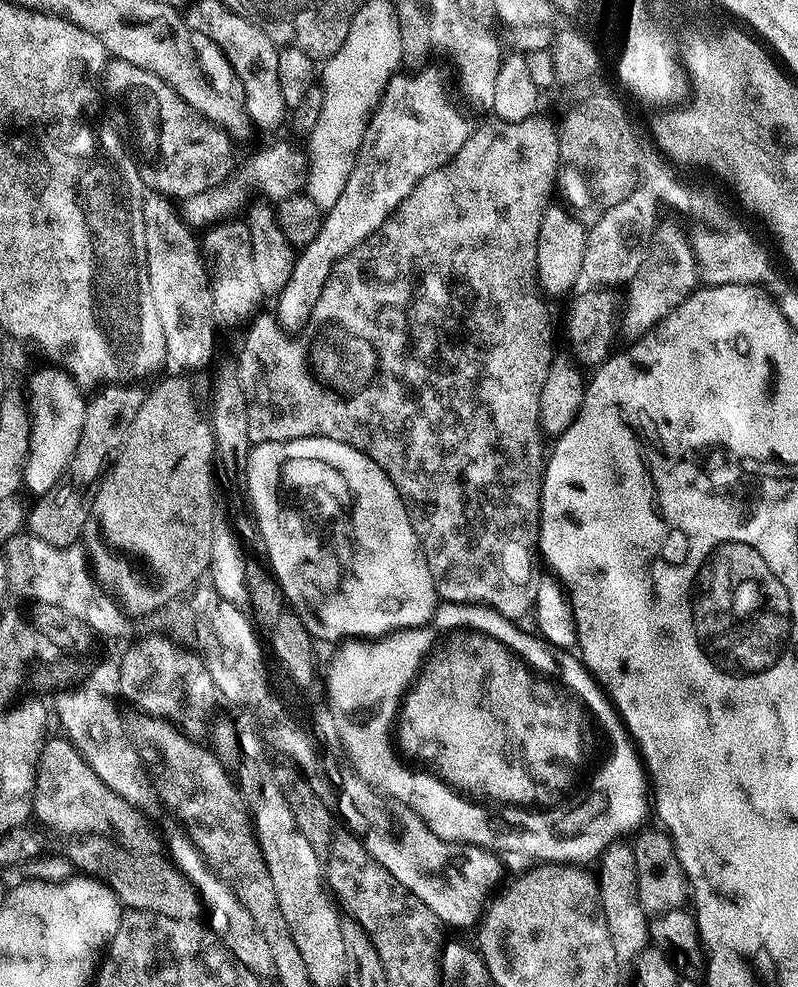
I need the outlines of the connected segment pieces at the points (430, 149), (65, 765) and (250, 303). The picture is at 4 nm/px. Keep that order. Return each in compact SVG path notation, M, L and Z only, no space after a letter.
M424 71L404 74L408 76L393 75L384 87L384 93L368 118L356 161L346 182L346 190L342 190L338 202L327 209L314 242L299 249L294 262L294 274L290 274L290 282L286 282L280 295L275 297L276 320L280 323L281 333L303 332L314 310L314 302L318 302L318 294L332 272L332 265L345 250L371 236L422 176L430 174L430 170L441 168L458 154L466 142L470 124L448 101L439 76Z
M53 738L45 739L44 748L40 752L40 764L36 768L36 789L34 790L34 794L32 795L32 810L35 816L35 819L40 819L42 823L45 824L48 828L53 828L56 832L61 832L62 835L68 836L71 832L80 832L76 834L100 834L107 830L119 843L127 846L132 850L148 850L148 848L152 844L152 832L148 829L148 820L143 816L142 813L139 812L138 809L135 808L134 805L131 804L130 801L127 800L127 795L115 792L113 788L110 786L106 786L106 782L102 782L102 778L98 778L98 774L94 774L94 770L92 769L91 764L88 763L87 759L79 751L76 752L74 749L73 741L67 738L59 738L60 740L52 740Z
M232 218L205 231L202 236L202 255L210 262L210 287L212 289L212 308L217 317L228 324L244 324L260 308L262 293L258 290L258 281L254 274L254 254L250 250L250 230L247 223Z

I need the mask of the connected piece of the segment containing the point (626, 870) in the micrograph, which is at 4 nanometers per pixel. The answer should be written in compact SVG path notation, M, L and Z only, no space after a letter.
M617 842L612 844L604 851L603 856L599 857L599 864L600 905L606 914L610 942L614 946L617 962L621 966L628 966L631 960L632 963L639 961L650 944L650 914L642 906L639 898L638 870L631 843Z

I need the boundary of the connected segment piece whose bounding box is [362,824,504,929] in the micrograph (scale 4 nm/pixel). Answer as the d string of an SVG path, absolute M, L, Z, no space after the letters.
M384 824L378 825L373 832L367 832L362 836L364 849L386 866L403 888L426 902L441 924L449 929L479 925L490 904L490 897L504 876L501 857L497 853L473 844L455 844L429 831L423 833L424 837L416 845L399 840Z

